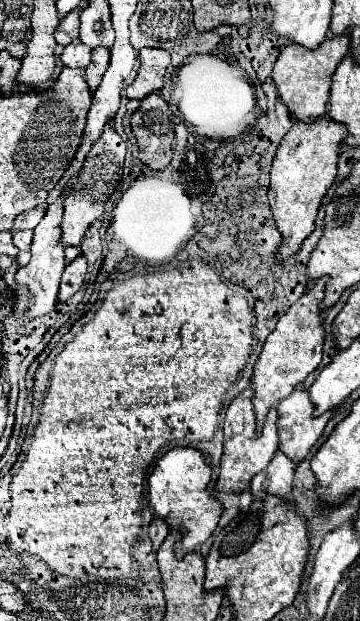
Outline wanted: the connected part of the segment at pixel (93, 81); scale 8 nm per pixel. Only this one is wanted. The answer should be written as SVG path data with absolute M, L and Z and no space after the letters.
M95 48L93 50L91 64L85 68L85 80L87 80L89 88L91 88L91 92L95 92L95 88L99 86L101 76L105 74L105 70L109 66L109 58L111 58L111 52L107 48Z

